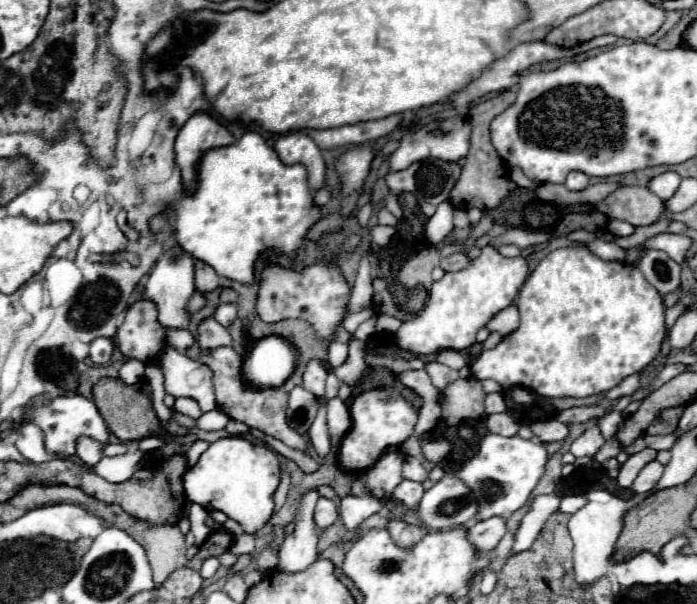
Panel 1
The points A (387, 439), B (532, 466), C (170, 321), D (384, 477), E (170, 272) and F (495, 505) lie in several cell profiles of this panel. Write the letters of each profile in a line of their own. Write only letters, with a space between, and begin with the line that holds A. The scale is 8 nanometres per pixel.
A
B F
C E
D

